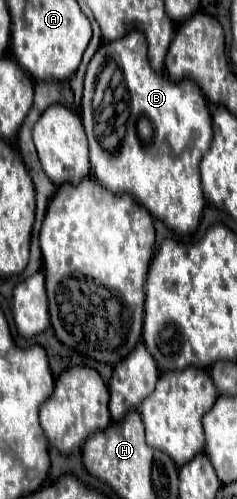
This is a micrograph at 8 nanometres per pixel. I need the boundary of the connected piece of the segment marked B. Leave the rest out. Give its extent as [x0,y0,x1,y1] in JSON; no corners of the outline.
[82,34,212,234]

